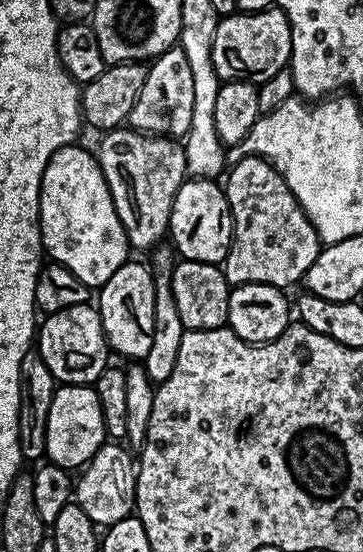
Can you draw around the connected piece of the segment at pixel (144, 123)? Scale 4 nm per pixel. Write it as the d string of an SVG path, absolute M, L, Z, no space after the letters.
M175 46L154 57L128 124L135 132L151 136L185 137L192 126L192 66L188 66L188 58L184 58L182 48Z

